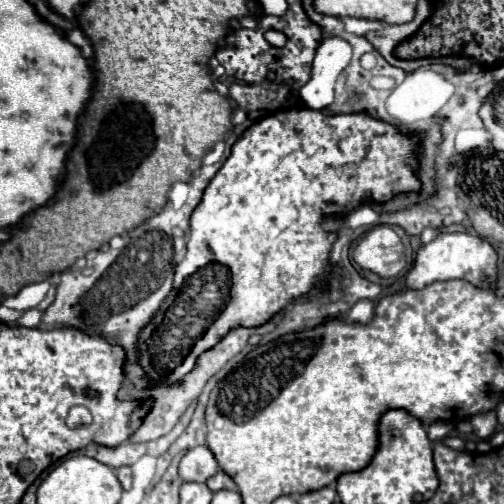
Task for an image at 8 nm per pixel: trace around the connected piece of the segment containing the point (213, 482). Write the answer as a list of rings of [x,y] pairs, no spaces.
[[[220,470],[216,476],[212,476],[212,478],[206,482],[206,486],[208,486],[212,492],[218,492],[218,490],[236,490],[236,484],[232,482],[232,478],[230,478],[228,474],[224,474],[222,470]]]

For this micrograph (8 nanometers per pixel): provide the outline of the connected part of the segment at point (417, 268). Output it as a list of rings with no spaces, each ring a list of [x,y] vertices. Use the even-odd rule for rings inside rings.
[[[444,232],[430,244],[422,246],[416,254],[414,266],[406,274],[406,286],[420,290],[426,288],[432,282],[446,282],[446,280],[466,280],[472,282],[476,288],[494,290],[496,278],[498,278],[498,254],[490,246],[488,240],[476,234],[464,234],[464,232]]]

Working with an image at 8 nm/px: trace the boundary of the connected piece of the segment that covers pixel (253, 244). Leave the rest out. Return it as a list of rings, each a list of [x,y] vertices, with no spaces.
[[[286,110],[286,112],[278,112],[274,116],[268,116],[264,120],[260,120],[258,124],[250,126],[244,136],[232,146],[232,154],[230,158],[224,162],[224,168],[210,180],[210,184],[204,190],[202,202],[196,206],[196,210],[192,212],[190,218],[190,238],[186,244],[186,256],[184,260],[176,266],[174,270],[174,284],[172,284],[172,292],[176,294],[172,306],[168,306],[168,310],[164,312],[160,322],[150,322],[146,328],[140,330],[140,342],[144,342],[144,338],[148,338],[150,344],[150,352],[152,352],[152,368],[156,370],[156,374],[160,378],[166,376],[168,382],[182,382],[184,376],[194,370],[200,354],[204,354],[206,350],[212,350],[228,332],[236,330],[238,326],[242,328],[254,328],[254,326],[262,326],[266,322],[270,322],[278,312],[282,312],[290,302],[304,298],[312,292],[312,288],[318,288],[320,292],[328,294],[332,292],[332,280],[342,280],[342,274],[336,272],[336,266],[330,262],[330,250],[338,238],[336,232],[324,232],[324,220],[330,214],[338,214],[338,216],[348,216],[350,212],[358,210],[364,202],[388,202],[398,194],[418,194],[420,192],[420,178],[418,178],[418,150],[420,150],[420,136],[418,134],[402,134],[396,126],[372,118],[368,112],[356,112],[356,114],[326,114],[326,112],[316,112],[316,110]]]

